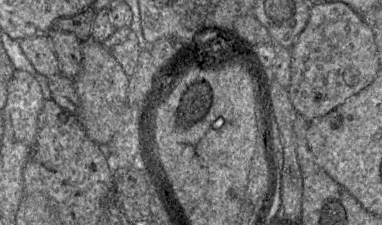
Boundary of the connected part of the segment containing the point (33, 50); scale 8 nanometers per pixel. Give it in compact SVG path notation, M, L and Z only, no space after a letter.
M48 34L24 38L19 44L37 73L47 78L60 74L59 62Z

